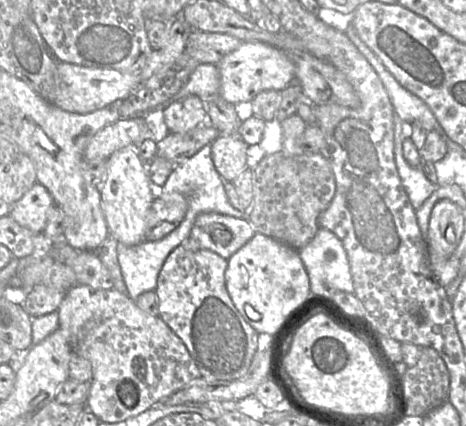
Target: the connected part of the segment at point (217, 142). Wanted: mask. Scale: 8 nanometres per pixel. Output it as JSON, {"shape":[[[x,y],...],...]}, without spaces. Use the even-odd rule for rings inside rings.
{"shape":[[[220,135],[211,143],[211,157],[217,172],[232,182],[247,168],[248,145],[237,135]]]}

